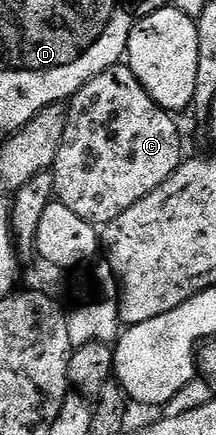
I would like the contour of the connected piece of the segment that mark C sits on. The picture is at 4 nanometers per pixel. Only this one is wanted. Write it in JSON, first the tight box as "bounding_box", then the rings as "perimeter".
{"bounding_box":[50,65,185,225],"perimeter":[[[117,65],[98,73],[72,96],[67,108],[66,133],[52,162],[50,176],[58,202],[78,213],[78,217],[87,223],[107,225],[114,221],[114,217],[122,217],[130,205],[142,201],[142,197],[161,187],[180,168],[185,158],[180,127],[172,120],[175,118],[153,101],[127,65]]]}

